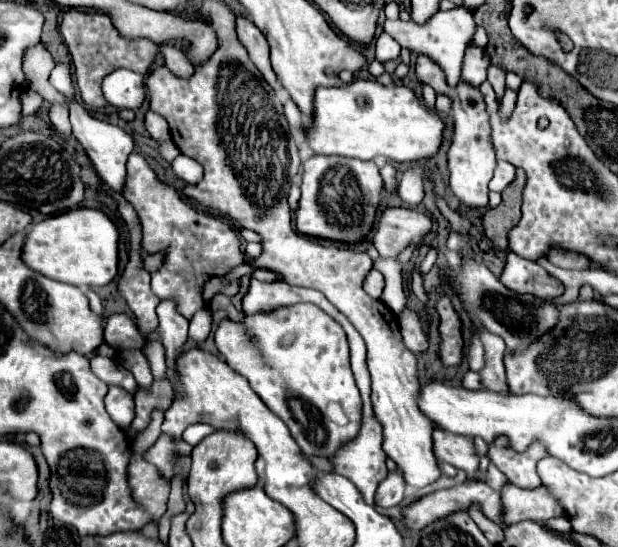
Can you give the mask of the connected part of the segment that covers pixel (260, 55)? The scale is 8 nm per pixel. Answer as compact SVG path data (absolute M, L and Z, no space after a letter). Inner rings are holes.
M236 18L236 32L240 42L246 46L250 60L256 64L256 68L262 72L262 76L266 78L266 82L274 88L274 92L280 98L286 98L286 92L282 88L282 84L276 80L276 74L270 66L270 54L268 54L268 42L264 38L264 34L254 26L252 20L248 18Z

